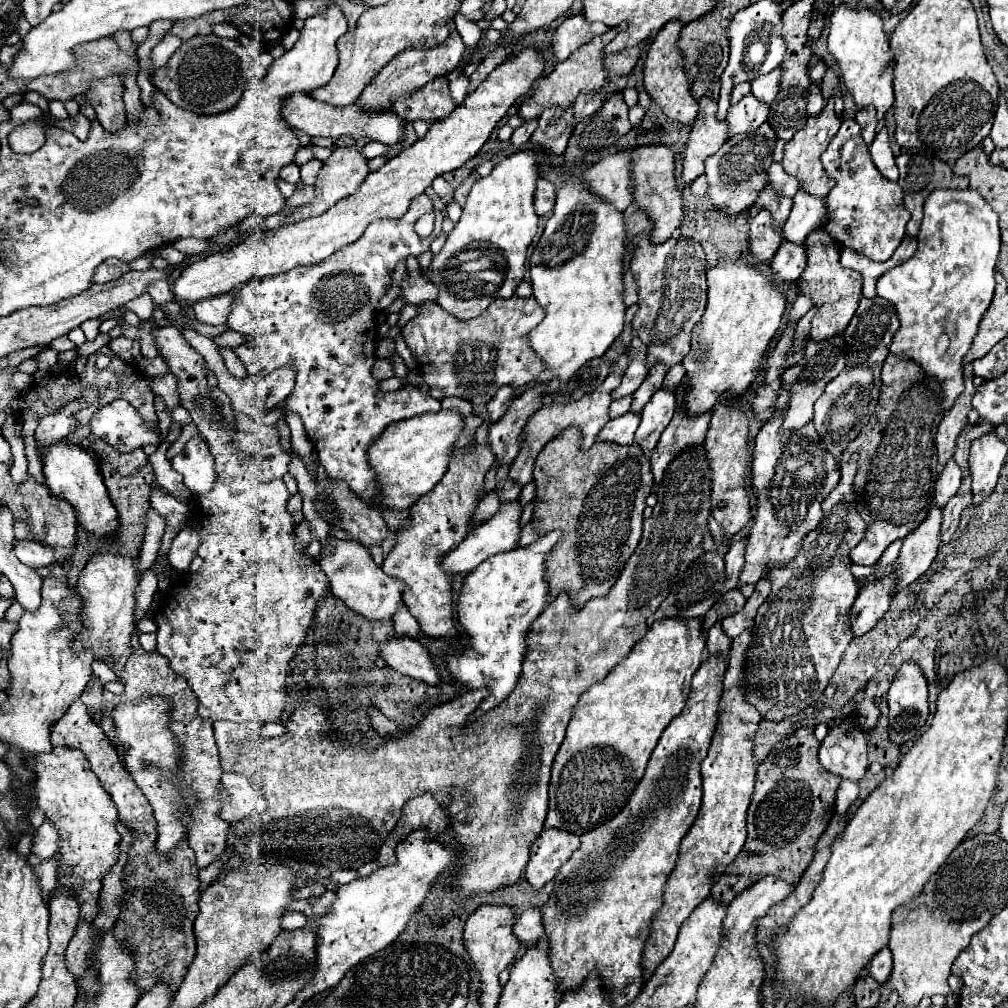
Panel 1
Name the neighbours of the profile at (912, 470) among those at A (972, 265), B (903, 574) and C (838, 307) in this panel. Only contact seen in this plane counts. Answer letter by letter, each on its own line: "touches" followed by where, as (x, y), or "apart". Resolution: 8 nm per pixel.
A: touches (925, 373)
B: touches (920, 523)
C: apart

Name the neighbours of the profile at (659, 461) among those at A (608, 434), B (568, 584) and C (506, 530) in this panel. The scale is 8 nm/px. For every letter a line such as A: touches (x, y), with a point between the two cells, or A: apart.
A: apart
B: touches (651, 470)
C: apart

